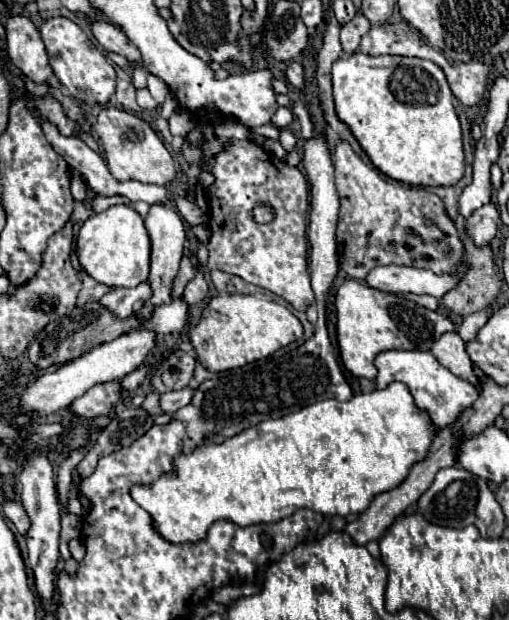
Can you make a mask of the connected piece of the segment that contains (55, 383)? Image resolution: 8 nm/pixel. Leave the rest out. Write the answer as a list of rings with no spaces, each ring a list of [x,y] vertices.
[[[147,329],[131,331],[127,335],[119,335],[119,339],[113,339],[111,343],[103,343],[99,347],[93,347],[91,351],[87,351],[87,355],[61,367],[59,371],[47,373],[47,375],[39,377],[37,381],[29,383],[21,393],[23,411],[49,415],[49,413],[55,413],[59,409],[65,409],[75,399],[79,399],[85,391],[89,391],[93,385],[107,383],[107,381],[119,381],[127,373],[141,367],[143,361],[147,359],[147,355],[153,351],[153,347],[155,347],[155,333],[147,331]]]

